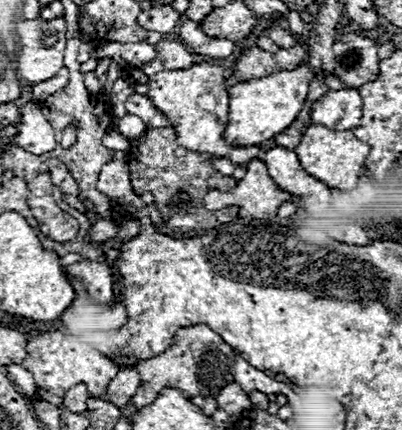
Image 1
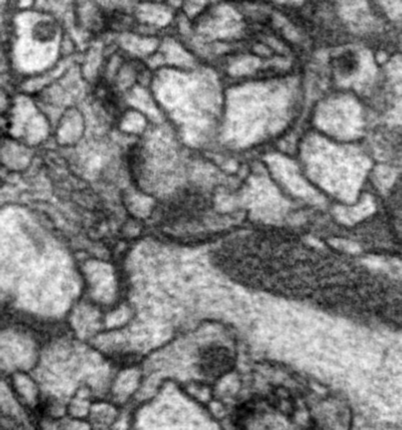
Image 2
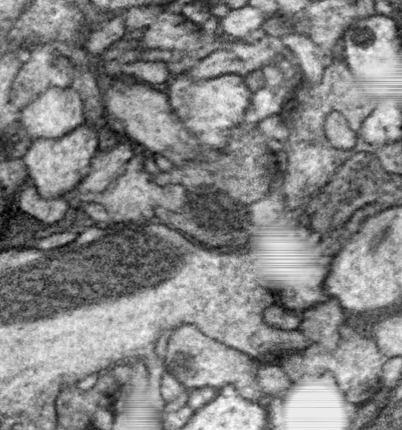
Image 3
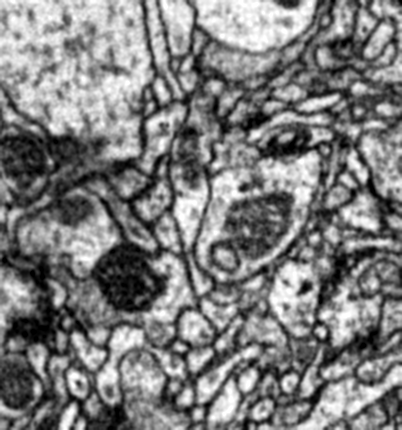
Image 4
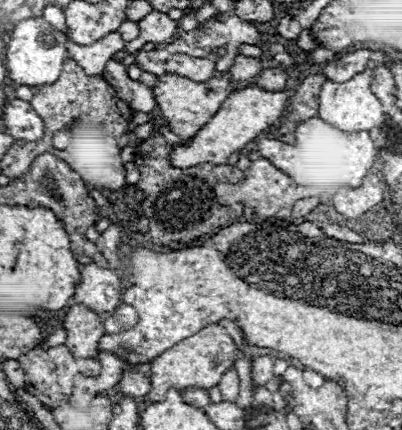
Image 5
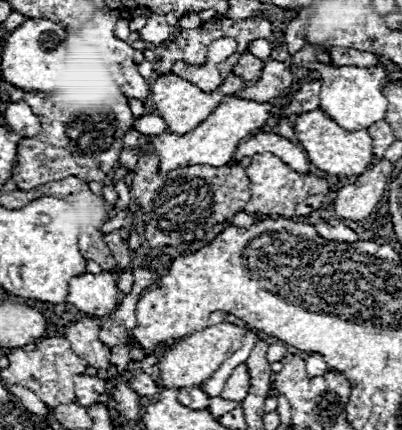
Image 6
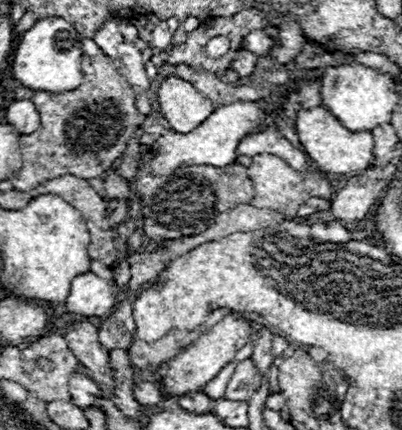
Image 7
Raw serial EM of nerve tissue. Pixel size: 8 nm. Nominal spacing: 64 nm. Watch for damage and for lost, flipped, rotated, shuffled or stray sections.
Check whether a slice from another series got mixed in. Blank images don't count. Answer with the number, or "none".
4

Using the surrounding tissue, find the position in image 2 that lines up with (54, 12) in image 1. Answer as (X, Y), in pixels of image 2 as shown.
(50, 3)

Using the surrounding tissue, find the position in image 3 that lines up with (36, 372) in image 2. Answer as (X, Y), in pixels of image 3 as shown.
(379, 358)

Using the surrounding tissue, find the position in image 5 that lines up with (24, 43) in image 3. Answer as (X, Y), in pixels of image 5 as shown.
(381, 42)

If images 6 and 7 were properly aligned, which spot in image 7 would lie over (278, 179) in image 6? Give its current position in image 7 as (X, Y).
(280, 181)

